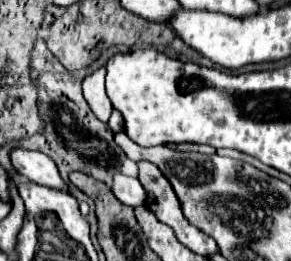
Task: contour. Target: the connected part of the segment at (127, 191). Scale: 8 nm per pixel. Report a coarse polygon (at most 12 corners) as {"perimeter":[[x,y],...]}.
{"perimeter":[[114,174],[112,192],[128,204],[146,202],[138,178]]}

